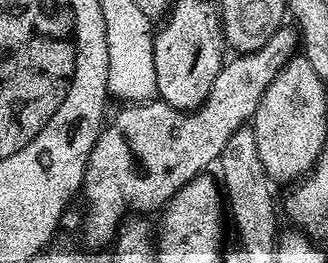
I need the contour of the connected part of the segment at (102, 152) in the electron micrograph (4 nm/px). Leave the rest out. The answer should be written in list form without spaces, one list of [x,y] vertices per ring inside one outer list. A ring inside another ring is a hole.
[[[288,23],[281,25],[278,31],[274,31],[274,35],[270,35],[270,39],[266,39],[262,47],[252,53],[233,56],[233,61],[232,58],[225,60],[214,79],[214,87],[210,87],[210,95],[206,95],[204,102],[191,111],[175,109],[159,99],[125,104],[121,108],[124,110],[101,128],[84,168],[82,198],[88,204],[88,214],[85,212],[82,217],[85,243],[111,246],[122,222],[129,216],[128,209],[159,210],[190,179],[211,170],[208,168],[211,165],[213,168],[219,162],[222,147],[226,147],[230,135],[247,126],[258,111],[258,103],[266,87],[270,87],[270,83],[274,81],[274,75],[278,75],[278,71],[286,67],[290,58],[297,56],[299,45],[300,34],[295,28]]]

